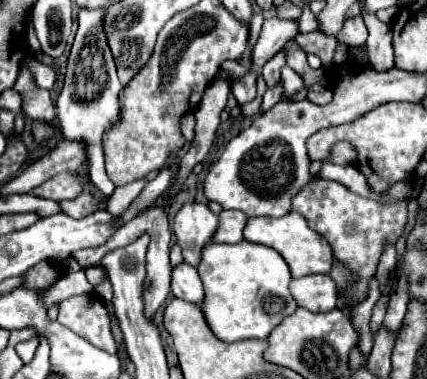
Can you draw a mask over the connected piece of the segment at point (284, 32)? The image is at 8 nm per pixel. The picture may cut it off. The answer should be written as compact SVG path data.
M271 17L263 23L263 33L259 35L259 41L253 49L253 71L261 71L261 67L283 49L283 45L299 33L299 21L297 19L279 19Z

